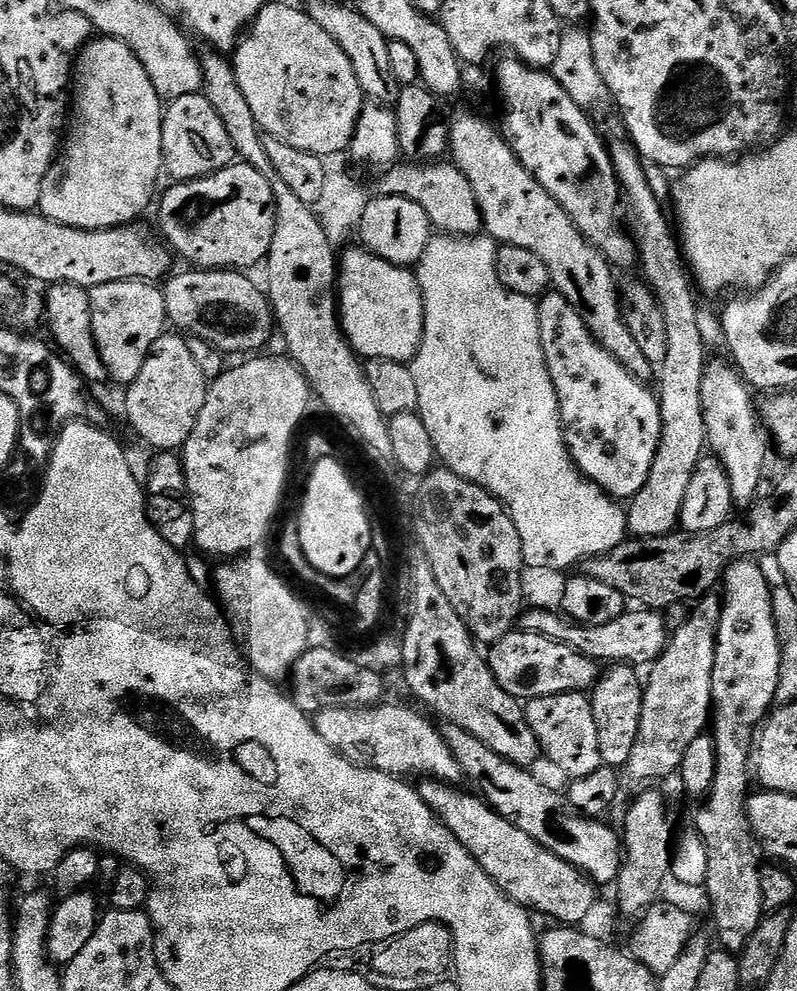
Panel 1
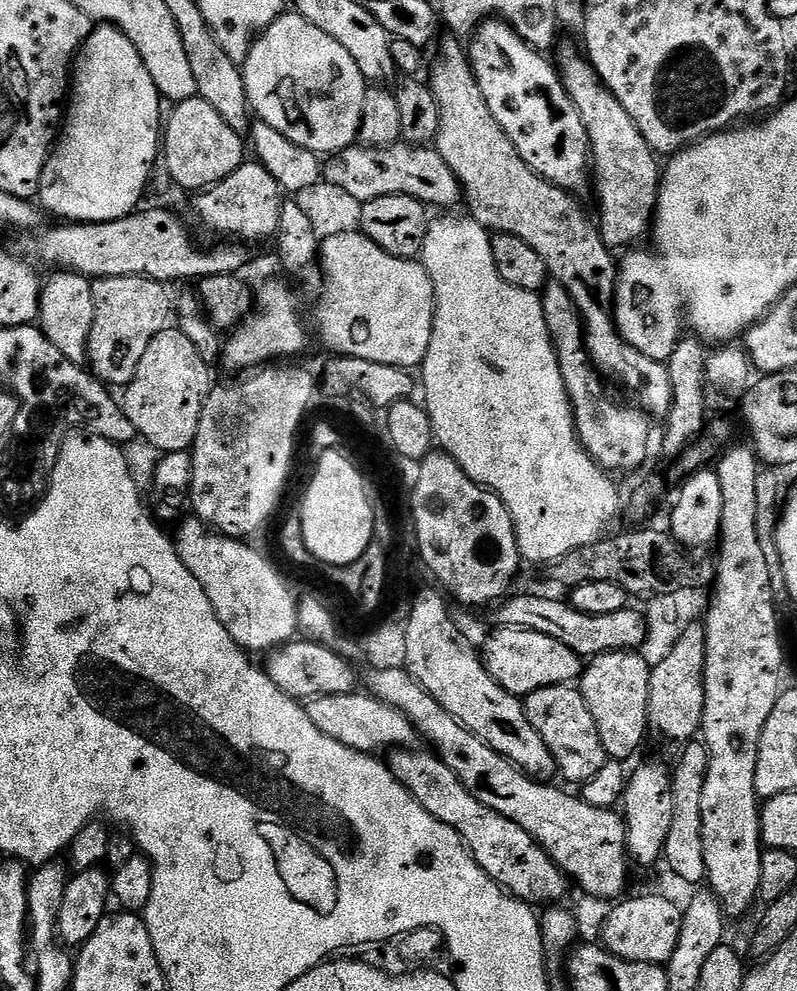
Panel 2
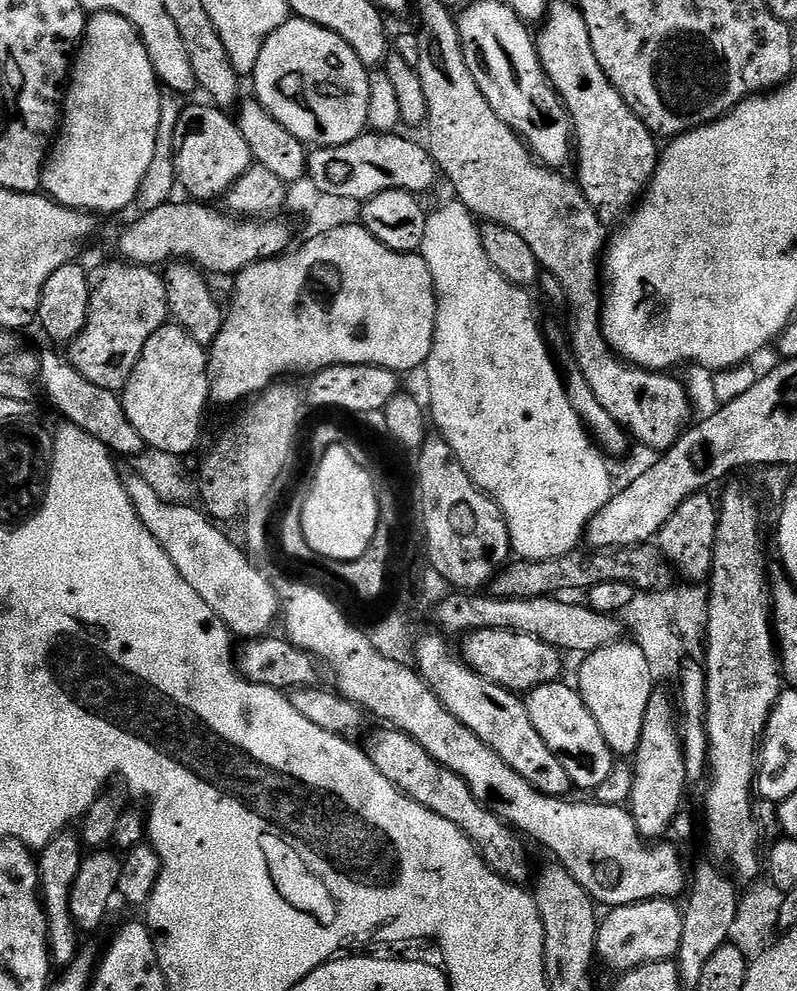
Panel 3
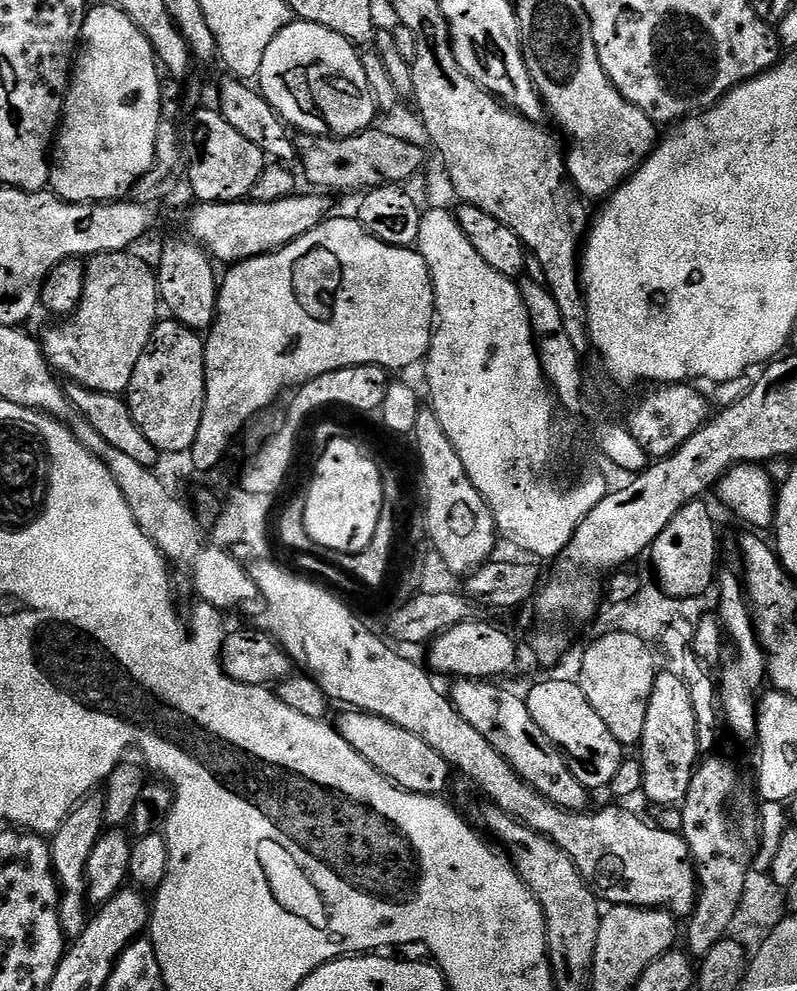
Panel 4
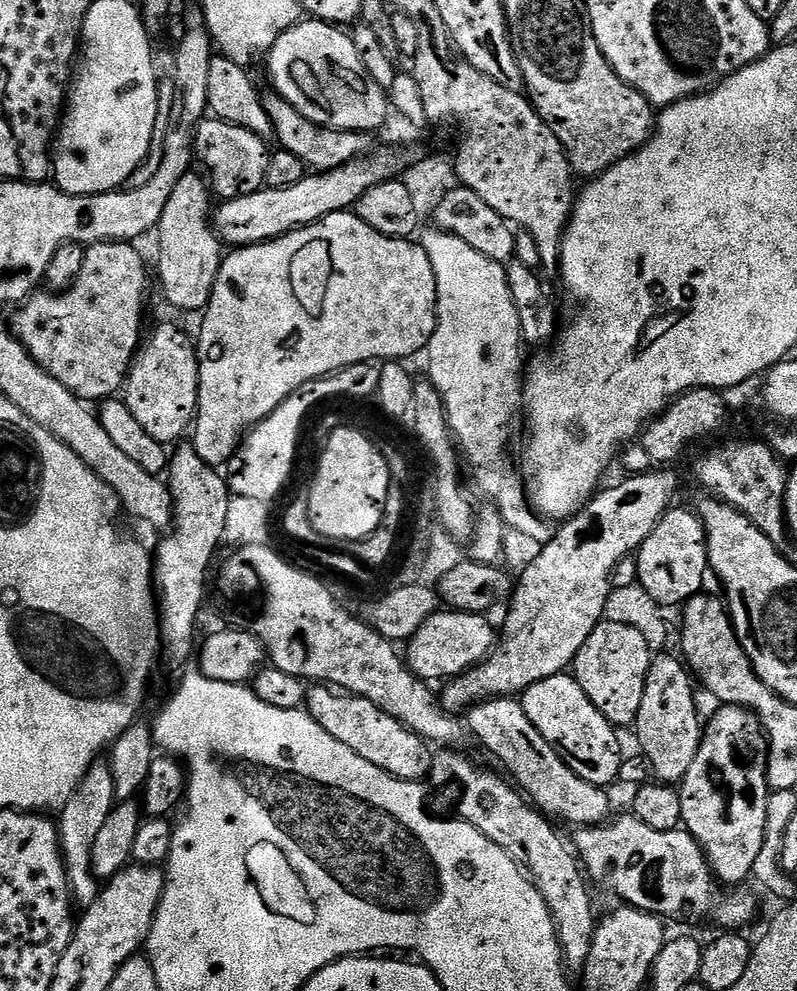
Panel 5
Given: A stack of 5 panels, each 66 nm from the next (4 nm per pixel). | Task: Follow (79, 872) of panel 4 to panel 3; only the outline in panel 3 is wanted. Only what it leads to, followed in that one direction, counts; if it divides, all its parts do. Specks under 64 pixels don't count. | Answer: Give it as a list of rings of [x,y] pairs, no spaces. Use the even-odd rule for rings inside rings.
[[[65,830],[39,849],[36,865],[40,875],[40,898],[44,901],[44,913],[48,923],[48,950],[57,969],[67,968],[68,963],[78,955],[78,929],[70,914],[70,894],[74,878],[78,878],[82,859],[82,841],[75,831]]]

